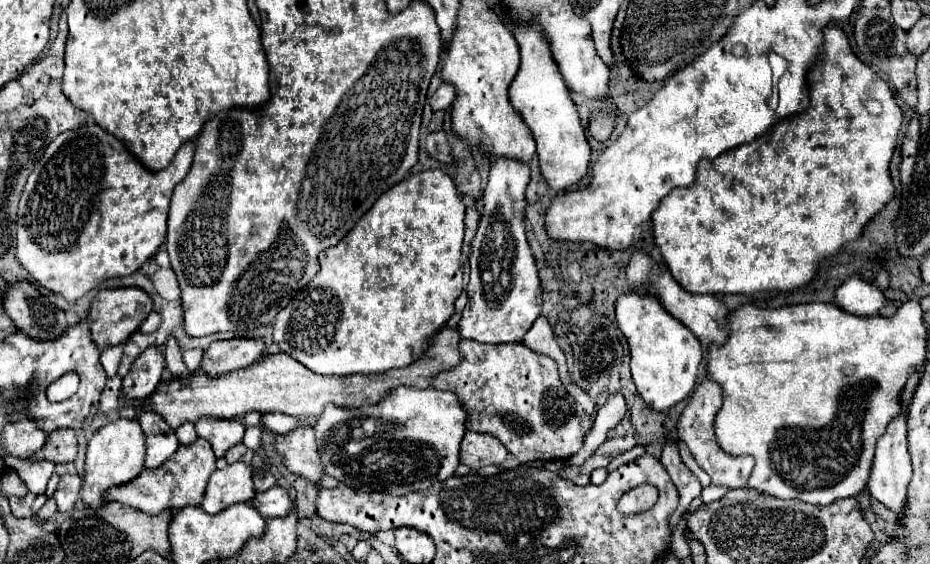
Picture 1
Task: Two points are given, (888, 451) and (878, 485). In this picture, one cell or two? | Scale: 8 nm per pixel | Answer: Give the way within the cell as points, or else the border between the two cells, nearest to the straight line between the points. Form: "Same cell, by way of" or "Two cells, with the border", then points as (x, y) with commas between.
Same cell, by way of (882, 468)

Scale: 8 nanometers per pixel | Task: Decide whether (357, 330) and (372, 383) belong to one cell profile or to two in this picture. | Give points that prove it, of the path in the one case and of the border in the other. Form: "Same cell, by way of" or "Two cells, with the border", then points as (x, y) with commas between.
Two cells, with the border (281, 351), (289, 354), (297, 362), (320, 375), (380, 374), (392, 369), (404, 368), (420, 360), (440, 331)

